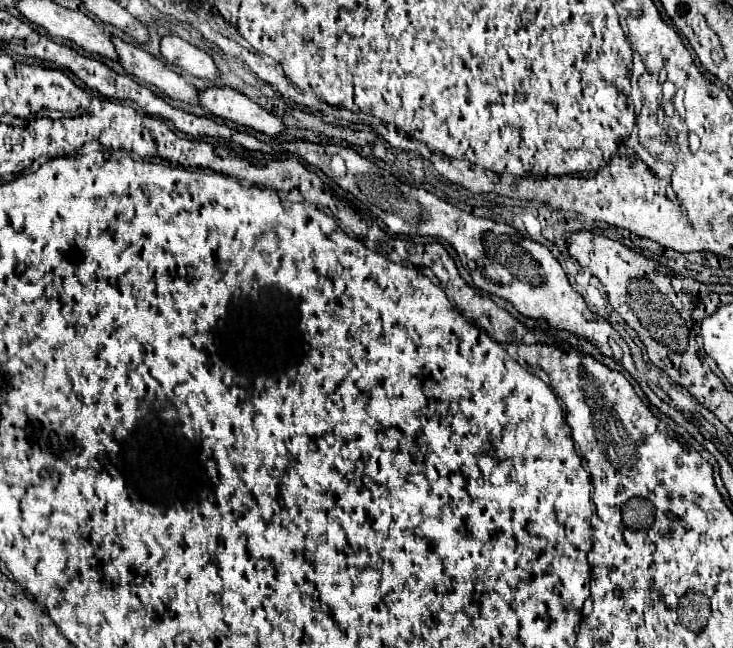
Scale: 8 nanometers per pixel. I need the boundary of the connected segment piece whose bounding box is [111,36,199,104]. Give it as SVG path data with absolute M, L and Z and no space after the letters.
M111 36L111 42L113 42L117 56L119 56L117 62L123 66L123 70L127 74L135 76L143 84L155 86L159 92L167 94L173 100L199 104L197 102L197 88L193 84L189 84L183 76L179 76L171 68L167 68L161 60L147 54L141 46L123 42L117 36Z

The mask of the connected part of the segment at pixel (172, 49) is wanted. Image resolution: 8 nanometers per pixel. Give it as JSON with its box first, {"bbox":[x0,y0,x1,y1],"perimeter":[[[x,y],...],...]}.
{"bbox":[161,34,219,80],"perimeter":[[[167,34],[161,38],[161,56],[169,64],[181,68],[191,76],[197,76],[203,80],[215,80],[219,76],[213,58],[179,36]]]}

